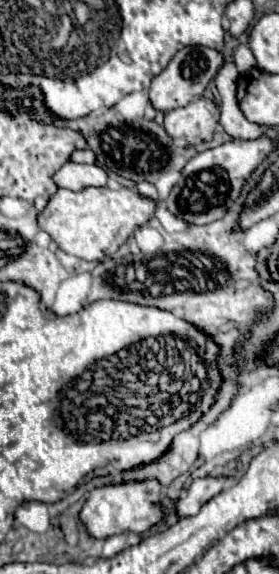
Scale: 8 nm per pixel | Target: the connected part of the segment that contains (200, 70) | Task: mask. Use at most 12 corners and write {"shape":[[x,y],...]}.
{"shape":[[182,48],[148,90],[160,112],[200,98],[224,64],[218,50]]}

